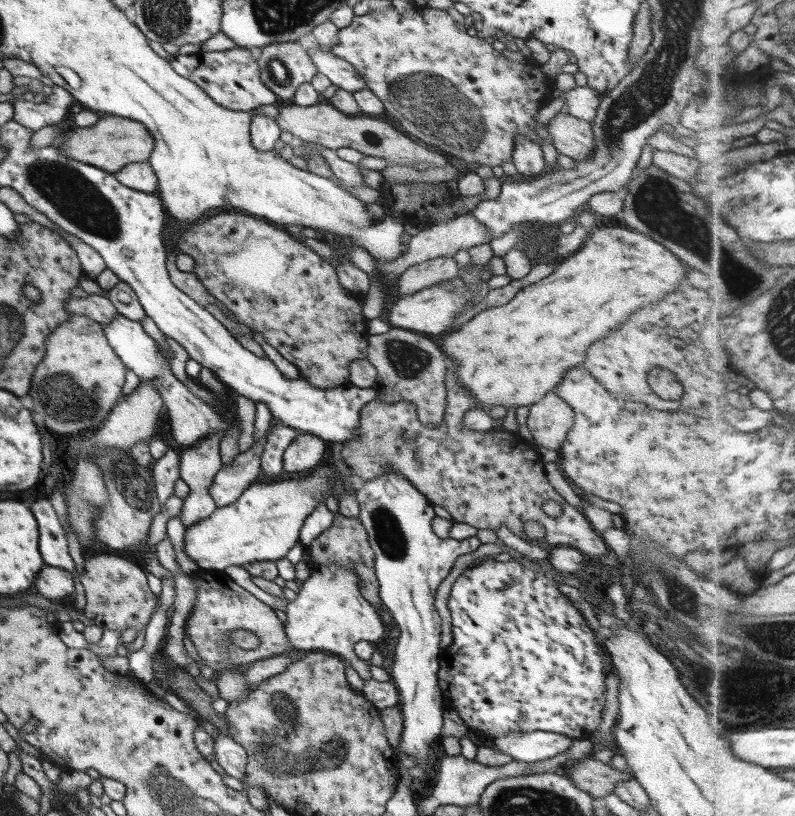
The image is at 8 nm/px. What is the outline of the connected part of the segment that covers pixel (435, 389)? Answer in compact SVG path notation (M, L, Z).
M398 327L382 334L368 334L367 342L367 359L377 370L373 386L377 392L376 399L387 403L413 402L418 418L424 426L434 428L442 424L447 405L445 378L448 365L442 348L428 337Z

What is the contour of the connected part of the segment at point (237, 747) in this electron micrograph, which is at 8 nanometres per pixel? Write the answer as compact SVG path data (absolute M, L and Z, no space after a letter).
M218 728L217 737L212 737L214 743L215 760L232 778L245 780L247 777L246 749L230 736L221 733Z

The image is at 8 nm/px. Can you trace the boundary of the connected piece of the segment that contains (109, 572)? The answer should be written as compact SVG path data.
M98 555L85 558L84 571L79 575L86 595L85 616L92 620L92 624L104 630L128 630L134 628L136 632L144 632L151 616L156 610L157 598L148 587L145 569L118 555Z

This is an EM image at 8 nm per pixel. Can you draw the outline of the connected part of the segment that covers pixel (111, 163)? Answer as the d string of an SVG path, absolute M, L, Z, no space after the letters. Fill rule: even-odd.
M101 114L100 120L90 128L75 127L63 134L56 146L66 155L84 164L91 164L96 168L104 169L108 173L116 173L131 162L146 162L155 147L155 140L151 132L141 122L116 115Z

